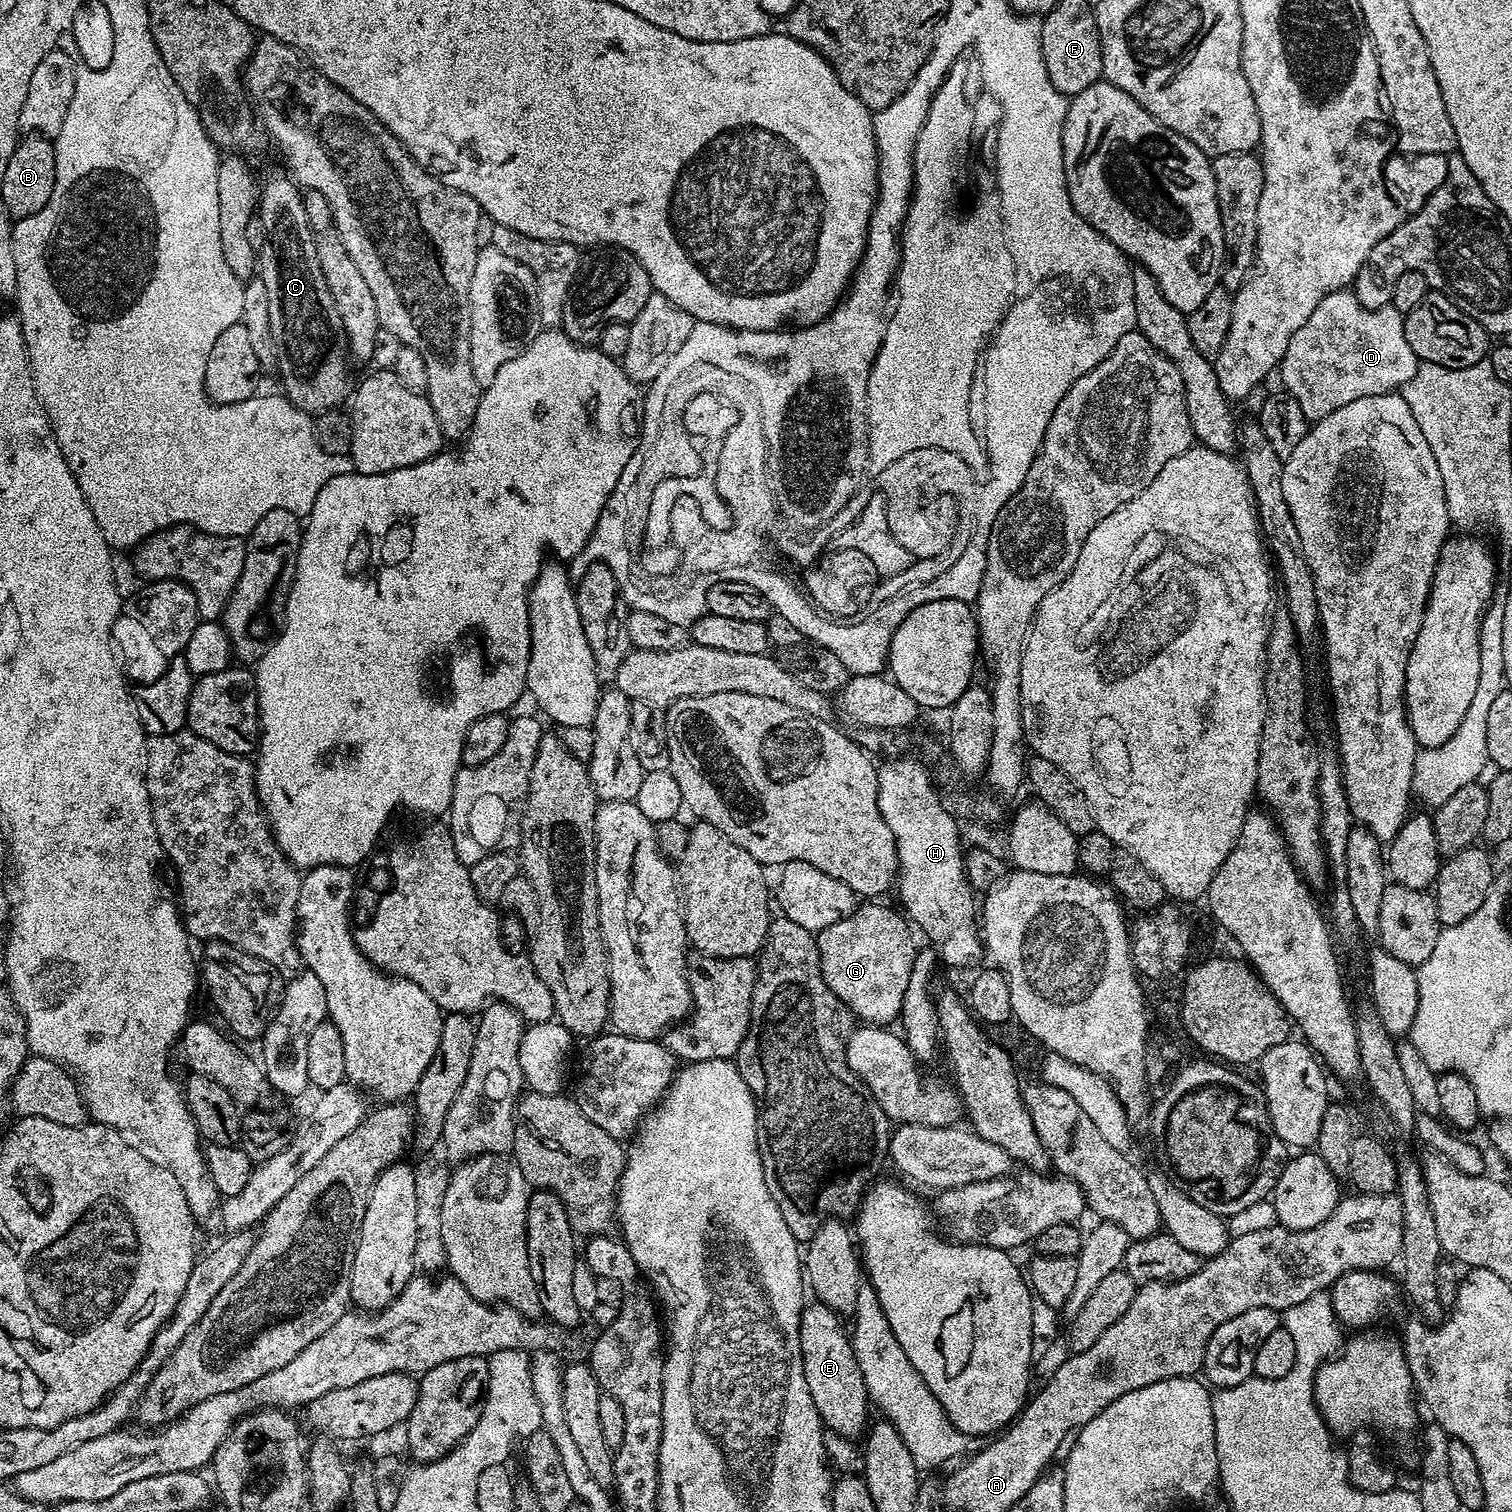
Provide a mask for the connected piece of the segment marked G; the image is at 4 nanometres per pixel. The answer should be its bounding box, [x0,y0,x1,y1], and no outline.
[816,902,918,1026]

